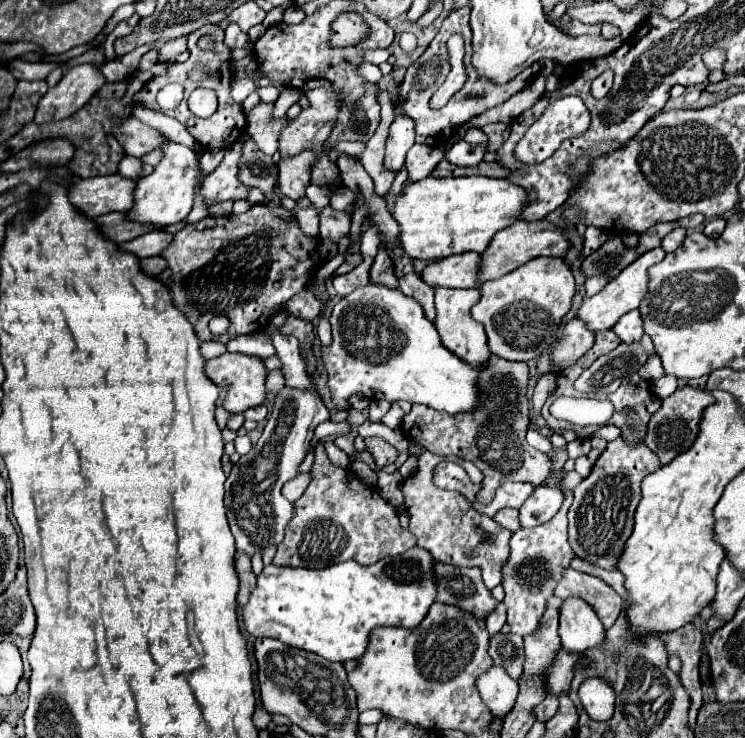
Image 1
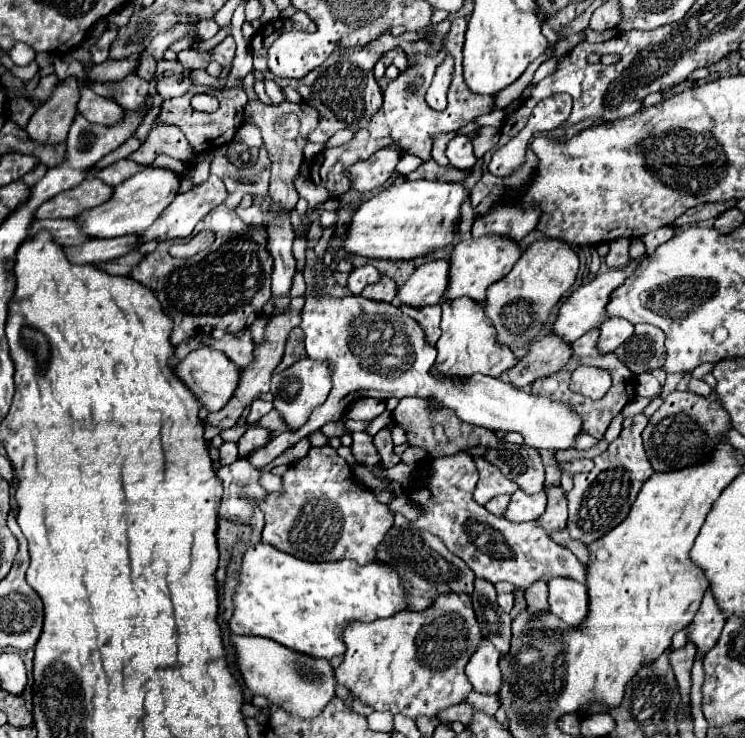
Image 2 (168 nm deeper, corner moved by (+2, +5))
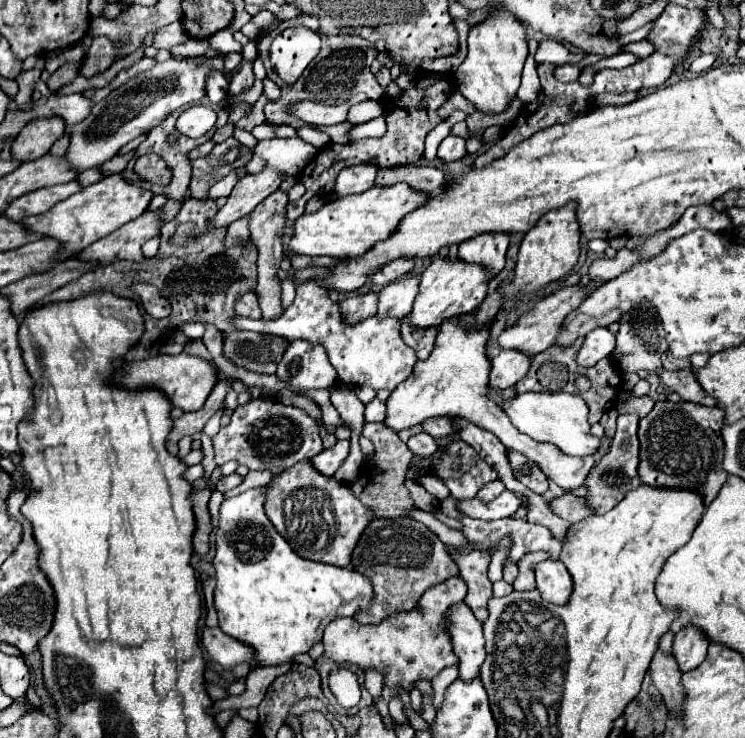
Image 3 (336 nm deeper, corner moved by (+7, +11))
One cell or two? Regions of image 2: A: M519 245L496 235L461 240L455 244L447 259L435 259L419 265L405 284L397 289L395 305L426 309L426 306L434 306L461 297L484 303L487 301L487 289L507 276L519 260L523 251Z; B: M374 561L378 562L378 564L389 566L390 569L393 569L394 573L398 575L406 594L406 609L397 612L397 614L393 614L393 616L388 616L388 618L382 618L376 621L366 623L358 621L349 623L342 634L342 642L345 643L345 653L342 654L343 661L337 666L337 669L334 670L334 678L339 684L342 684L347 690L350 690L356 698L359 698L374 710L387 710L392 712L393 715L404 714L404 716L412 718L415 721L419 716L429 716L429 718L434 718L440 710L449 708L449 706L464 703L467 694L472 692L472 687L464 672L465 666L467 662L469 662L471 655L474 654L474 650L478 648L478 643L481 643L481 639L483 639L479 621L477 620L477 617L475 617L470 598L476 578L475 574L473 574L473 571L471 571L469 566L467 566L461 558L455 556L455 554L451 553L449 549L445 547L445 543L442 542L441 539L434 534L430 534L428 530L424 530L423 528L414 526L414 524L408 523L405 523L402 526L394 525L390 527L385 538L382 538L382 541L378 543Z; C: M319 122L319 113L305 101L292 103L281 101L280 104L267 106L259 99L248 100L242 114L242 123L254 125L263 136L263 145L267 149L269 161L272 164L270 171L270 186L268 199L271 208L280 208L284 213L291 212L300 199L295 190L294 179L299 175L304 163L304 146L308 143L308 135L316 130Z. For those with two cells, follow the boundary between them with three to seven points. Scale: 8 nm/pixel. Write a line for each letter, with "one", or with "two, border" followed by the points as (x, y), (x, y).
A: two, border (447, 258), (448, 282), (440, 297), (441, 302)
B: two, border (469, 596), (464, 592), (442, 592), (420, 611), (405, 609)
C: one

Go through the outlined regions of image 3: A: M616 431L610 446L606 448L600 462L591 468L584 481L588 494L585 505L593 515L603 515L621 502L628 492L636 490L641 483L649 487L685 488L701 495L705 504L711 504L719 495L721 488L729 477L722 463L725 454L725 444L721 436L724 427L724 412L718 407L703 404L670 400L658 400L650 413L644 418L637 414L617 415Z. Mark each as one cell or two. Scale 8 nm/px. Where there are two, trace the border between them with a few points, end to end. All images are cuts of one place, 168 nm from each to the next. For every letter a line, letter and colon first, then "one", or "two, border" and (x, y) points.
A: two, border (640, 418), (636, 431), (639, 459), (636, 470), (641, 482)

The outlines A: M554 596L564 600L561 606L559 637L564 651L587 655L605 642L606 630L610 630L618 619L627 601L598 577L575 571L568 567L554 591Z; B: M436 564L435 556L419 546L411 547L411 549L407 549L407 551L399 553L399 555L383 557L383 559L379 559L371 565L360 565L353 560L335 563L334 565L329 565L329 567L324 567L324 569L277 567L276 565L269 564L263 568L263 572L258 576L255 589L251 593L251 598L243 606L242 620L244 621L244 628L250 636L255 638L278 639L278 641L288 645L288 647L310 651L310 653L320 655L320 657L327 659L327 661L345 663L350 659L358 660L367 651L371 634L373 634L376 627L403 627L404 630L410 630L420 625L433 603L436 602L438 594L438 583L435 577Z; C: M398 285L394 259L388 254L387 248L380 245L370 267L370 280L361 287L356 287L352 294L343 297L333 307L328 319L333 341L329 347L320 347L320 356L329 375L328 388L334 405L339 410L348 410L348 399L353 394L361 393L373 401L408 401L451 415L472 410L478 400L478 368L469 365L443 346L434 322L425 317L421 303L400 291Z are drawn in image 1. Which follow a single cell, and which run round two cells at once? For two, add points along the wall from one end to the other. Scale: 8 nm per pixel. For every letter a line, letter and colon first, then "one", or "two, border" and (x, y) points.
A: two, border (564, 600), (569, 597), (582, 598), (594, 610), (600, 623), (606, 629)
B: one
C: two, border (370, 280), (374, 279), (377, 282), (383, 282), (388, 286), (397, 288)

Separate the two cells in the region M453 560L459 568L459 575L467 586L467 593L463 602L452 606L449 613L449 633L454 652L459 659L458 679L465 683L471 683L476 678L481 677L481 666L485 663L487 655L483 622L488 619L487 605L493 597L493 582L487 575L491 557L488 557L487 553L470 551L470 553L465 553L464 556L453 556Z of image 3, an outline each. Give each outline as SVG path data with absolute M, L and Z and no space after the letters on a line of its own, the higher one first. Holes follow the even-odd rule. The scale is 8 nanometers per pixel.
M470 551L464 556L453 556L453 560L467 586L464 603L477 620L485 622L489 616L488 601L493 597L493 582L487 575L491 557L487 553Z
M459 602L449 613L449 633L458 664L458 679L471 683L481 677L481 666L486 661L483 622L476 619L468 605Z

